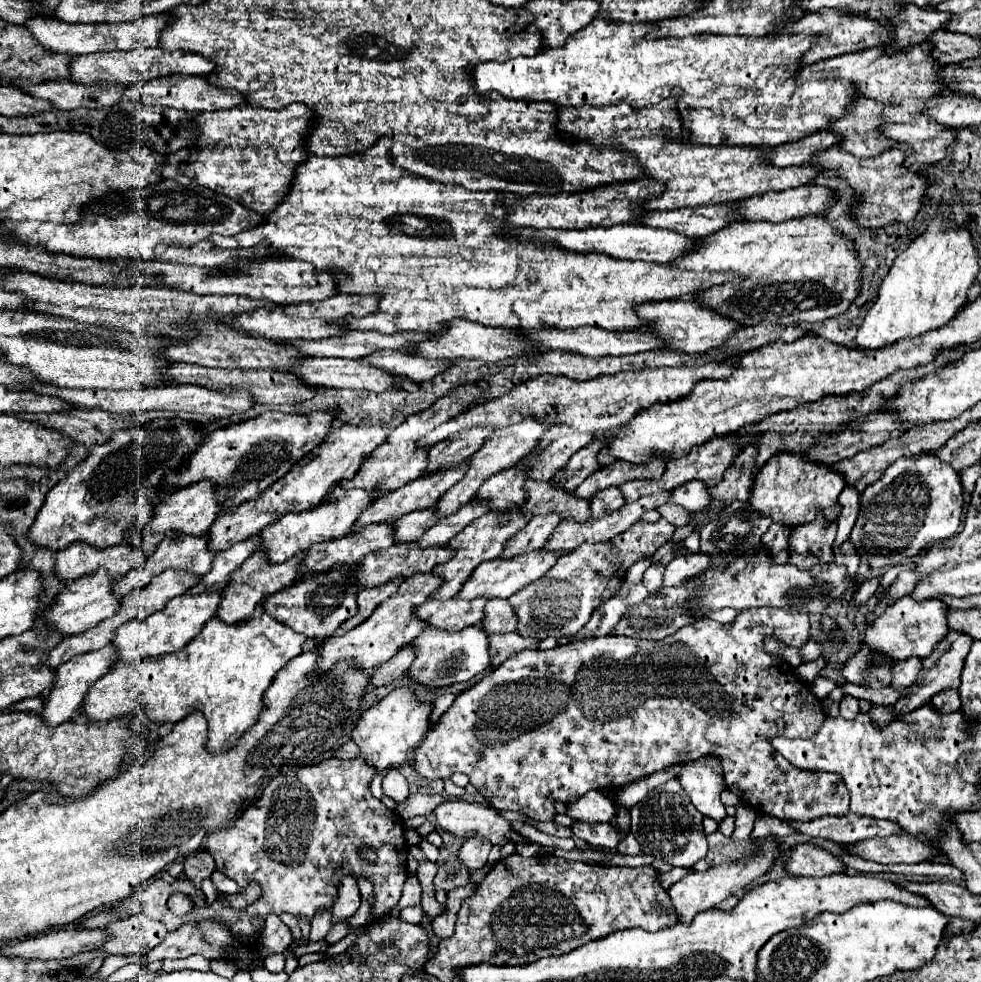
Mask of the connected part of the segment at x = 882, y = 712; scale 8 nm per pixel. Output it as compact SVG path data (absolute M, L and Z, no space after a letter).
M874 705L870 711L870 717L876 725L886 725L894 719L894 711L892 707L886 707L886 705Z

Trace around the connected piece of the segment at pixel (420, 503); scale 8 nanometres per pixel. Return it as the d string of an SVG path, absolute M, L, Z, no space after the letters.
M462 461L460 465L454 465L452 469L444 469L444 473L432 473L432 477L418 477L416 481L410 481L408 485L400 487L400 489L394 489L392 493L384 493L382 497L378 497L362 515L360 519L356 521L356 525L352 527L352 531L358 531L362 529L364 525L370 525L370 523L382 523L382 521L394 521L394 519L400 519L402 515L410 513L410 511L416 511L416 509L424 509L424 507L430 507L434 505L456 481L460 481L460 477L464 477L464 469L468 469L468 461Z

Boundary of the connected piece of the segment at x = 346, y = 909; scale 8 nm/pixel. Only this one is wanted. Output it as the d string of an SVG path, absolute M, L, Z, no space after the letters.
M344 876L340 881L338 897L332 908L332 924L351 917L360 904L361 896L355 879Z

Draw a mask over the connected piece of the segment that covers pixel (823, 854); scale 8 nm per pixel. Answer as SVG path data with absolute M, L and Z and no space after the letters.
M804 843L804 845L790 849L790 857L788 857L784 869L790 875L824 877L830 873L842 873L844 863L840 859L836 859L832 853Z

